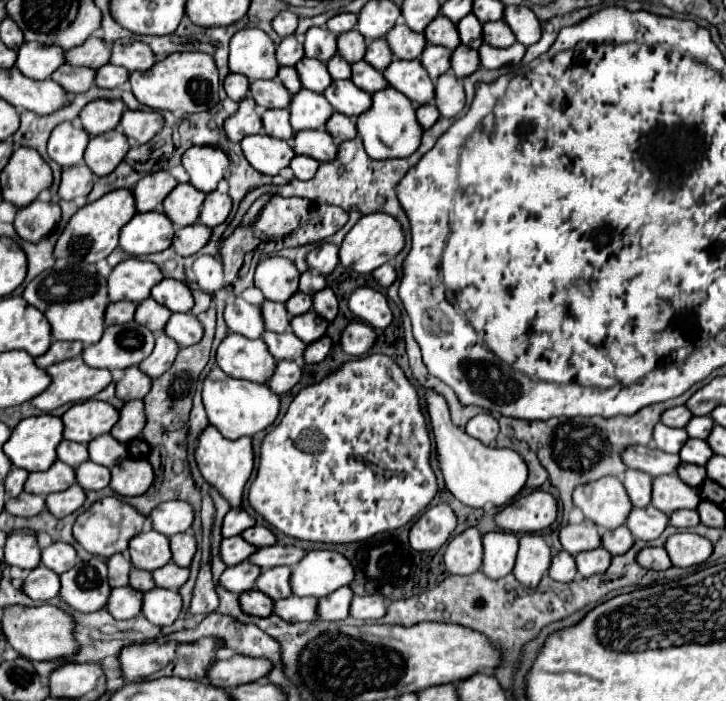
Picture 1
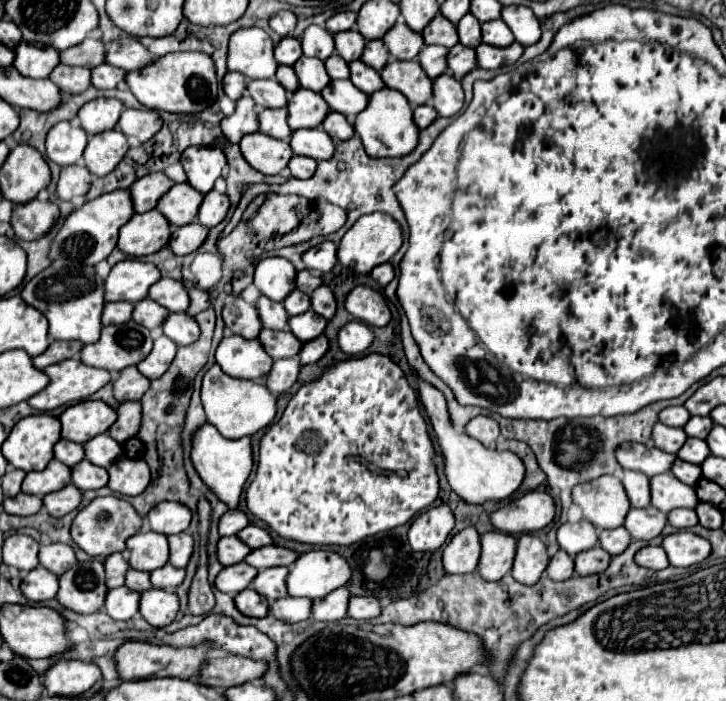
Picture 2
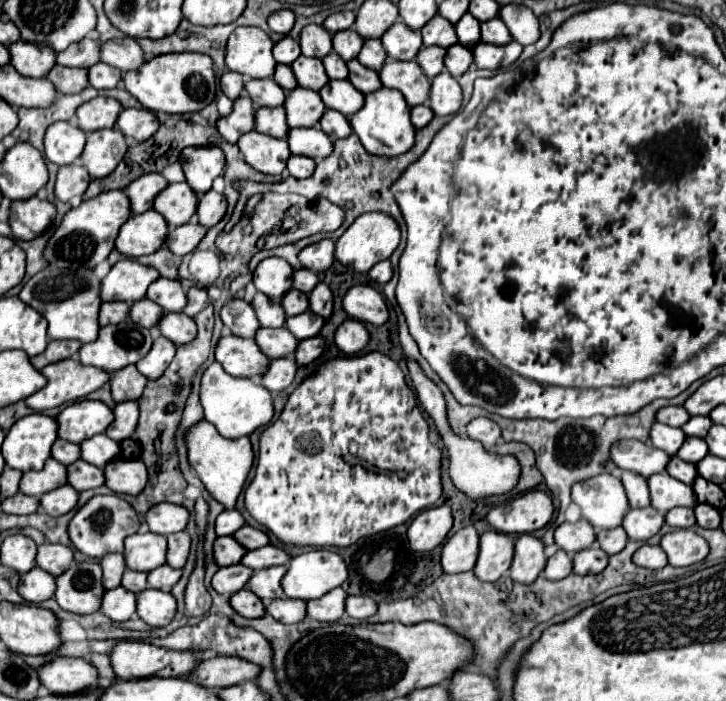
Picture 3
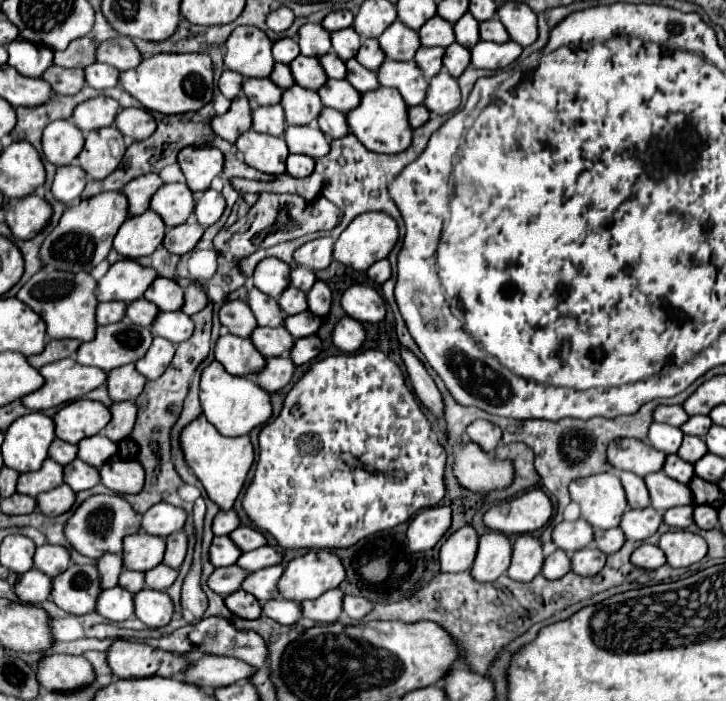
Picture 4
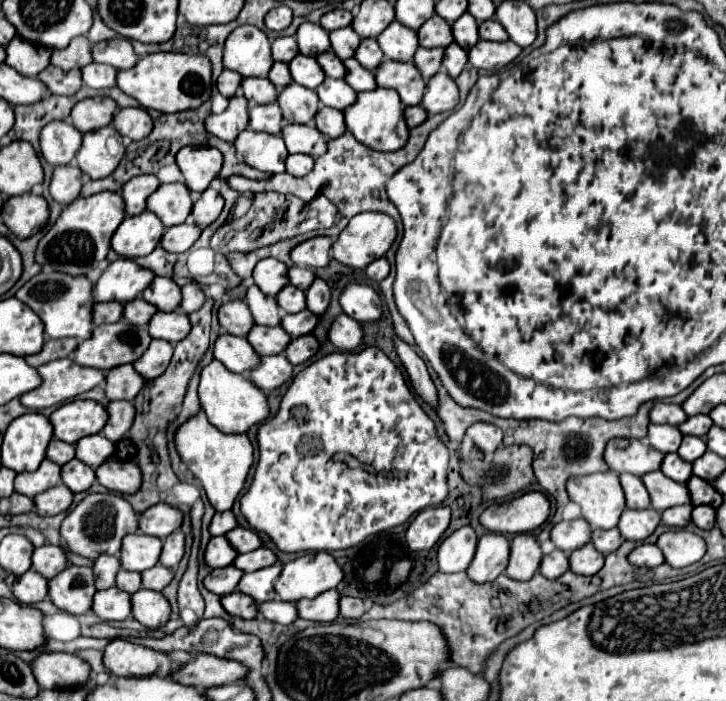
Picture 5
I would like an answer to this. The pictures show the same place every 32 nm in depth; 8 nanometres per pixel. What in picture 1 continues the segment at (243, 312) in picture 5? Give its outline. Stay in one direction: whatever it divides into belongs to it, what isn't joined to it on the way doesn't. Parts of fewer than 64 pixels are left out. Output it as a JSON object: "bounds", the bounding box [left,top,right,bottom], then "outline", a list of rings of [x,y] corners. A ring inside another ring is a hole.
{"bounds":[224,296,266,340],"outline":[[[240,296],[234,298],[234,302],[230,302],[226,306],[224,318],[226,318],[226,324],[228,324],[230,332],[242,334],[242,336],[252,338],[252,340],[260,338],[262,332],[266,330],[264,324],[262,324],[260,306],[250,304],[244,298],[240,298]]]}

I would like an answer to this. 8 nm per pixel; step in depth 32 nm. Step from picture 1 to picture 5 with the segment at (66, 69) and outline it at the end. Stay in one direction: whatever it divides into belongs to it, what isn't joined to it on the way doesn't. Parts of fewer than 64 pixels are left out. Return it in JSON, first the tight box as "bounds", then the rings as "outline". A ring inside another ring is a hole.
{"bounds":[38,66,82,96],"outline":[[[50,66],[44,72],[40,72],[38,78],[50,88],[52,94],[72,96],[82,88],[82,72],[78,68],[74,68],[70,72],[64,72],[56,66]]]}

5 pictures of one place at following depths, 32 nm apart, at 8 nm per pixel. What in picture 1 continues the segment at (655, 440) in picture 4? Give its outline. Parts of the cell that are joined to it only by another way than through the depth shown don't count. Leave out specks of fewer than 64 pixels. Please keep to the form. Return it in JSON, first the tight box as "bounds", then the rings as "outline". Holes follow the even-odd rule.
{"bounds":[654,422,688,454],"outline":[[[662,422],[654,428],[654,442],[664,452],[678,454],[680,448],[686,444],[686,440],[688,440],[688,434],[684,428],[670,428]]]}

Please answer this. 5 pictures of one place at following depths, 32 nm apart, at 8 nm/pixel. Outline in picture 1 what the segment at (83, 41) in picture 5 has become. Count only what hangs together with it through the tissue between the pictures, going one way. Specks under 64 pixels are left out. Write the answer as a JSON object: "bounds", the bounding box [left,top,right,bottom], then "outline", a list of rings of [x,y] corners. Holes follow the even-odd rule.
{"bounds":[66,36,110,68],"outline":[[[90,36],[82,46],[76,46],[66,52],[66,62],[72,66],[100,68],[110,62],[110,46],[96,36]]]}

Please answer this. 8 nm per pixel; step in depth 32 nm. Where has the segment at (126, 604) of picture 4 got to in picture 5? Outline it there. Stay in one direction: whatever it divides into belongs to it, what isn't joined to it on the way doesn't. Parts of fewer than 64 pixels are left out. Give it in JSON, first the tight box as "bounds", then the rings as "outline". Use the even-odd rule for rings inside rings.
{"bounds":[92,588,132,620],"outline":[[[118,588],[110,590],[98,590],[94,596],[94,608],[92,608],[102,620],[126,620],[132,616],[130,608],[130,594],[122,592]]]}

